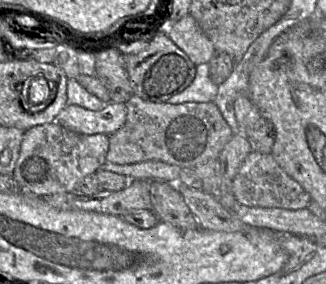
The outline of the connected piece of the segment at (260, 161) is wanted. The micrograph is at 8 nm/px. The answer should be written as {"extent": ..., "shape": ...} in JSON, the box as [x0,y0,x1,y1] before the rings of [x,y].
{"extent":[232,151,310,209],"shape":[[[252,151],[240,166],[232,181],[232,192],[237,202],[249,207],[306,209],[310,195],[291,178],[275,161],[271,154]]]}

